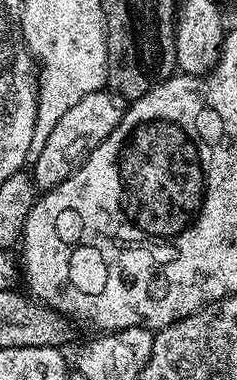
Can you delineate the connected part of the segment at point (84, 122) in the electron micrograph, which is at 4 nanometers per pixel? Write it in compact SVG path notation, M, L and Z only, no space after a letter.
M105 89L86 93L78 105L70 105L70 109L54 125L50 137L46 137L46 145L42 145L42 153L31 160L30 174L41 192L49 191L52 187L58 186L63 179L70 177L114 133L116 126L122 121L126 110L125 100L117 97L111 90Z

